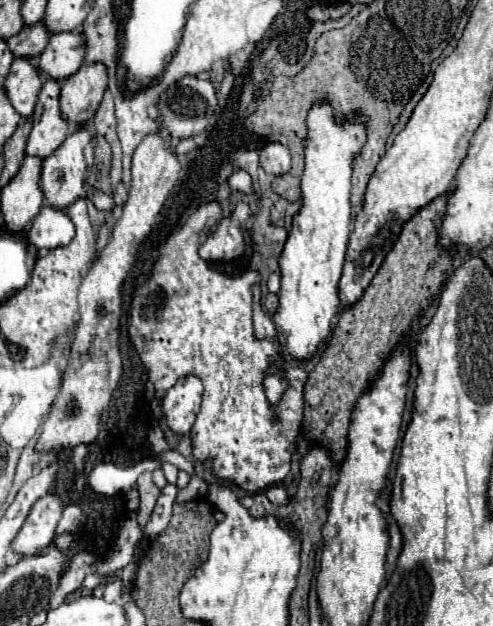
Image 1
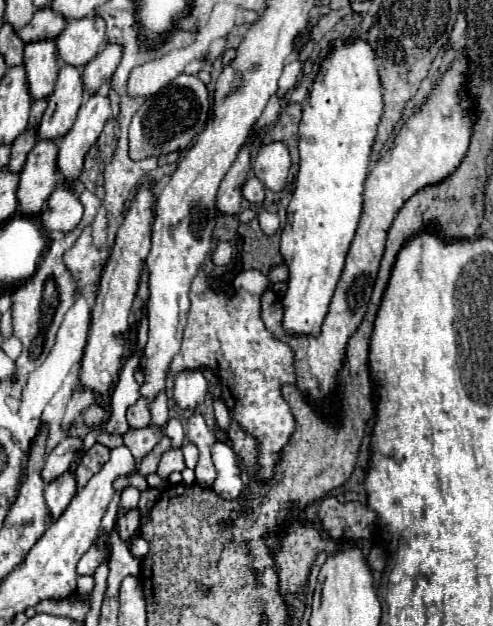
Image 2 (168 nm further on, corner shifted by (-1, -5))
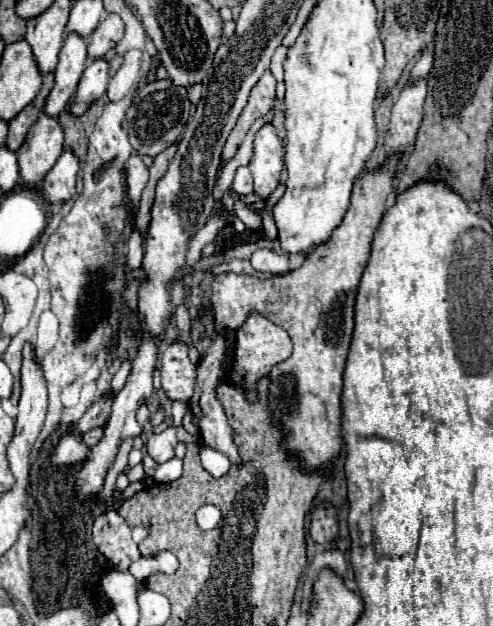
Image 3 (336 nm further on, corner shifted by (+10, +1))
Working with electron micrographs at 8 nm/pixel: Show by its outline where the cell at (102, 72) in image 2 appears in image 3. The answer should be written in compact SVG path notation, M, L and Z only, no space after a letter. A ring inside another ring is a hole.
M109 12L103 16L103 20L99 22L99 26L87 36L87 44L89 44L89 58L97 58L97 56L105 56L107 50L111 50L123 36L123 20L121 16Z

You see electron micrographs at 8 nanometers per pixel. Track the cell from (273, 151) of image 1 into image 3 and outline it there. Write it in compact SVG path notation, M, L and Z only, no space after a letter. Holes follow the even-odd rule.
M271 122L261 126L255 134L255 154L249 164L249 170L255 178L253 194L257 198L265 200L277 188L281 172L285 168L283 154L285 154L285 146L277 128Z

